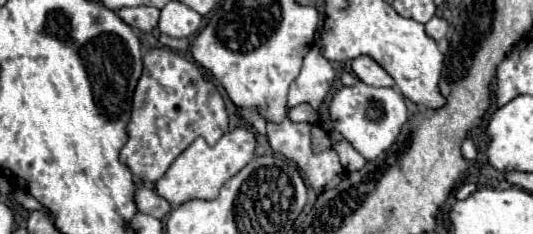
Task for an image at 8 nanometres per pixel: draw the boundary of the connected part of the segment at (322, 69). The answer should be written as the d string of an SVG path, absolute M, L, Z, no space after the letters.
M313 46L303 60L301 74L293 80L289 88L289 108L301 102L309 102L313 108L319 108L333 82L335 82L335 70L331 62L327 62L321 56L319 48Z

